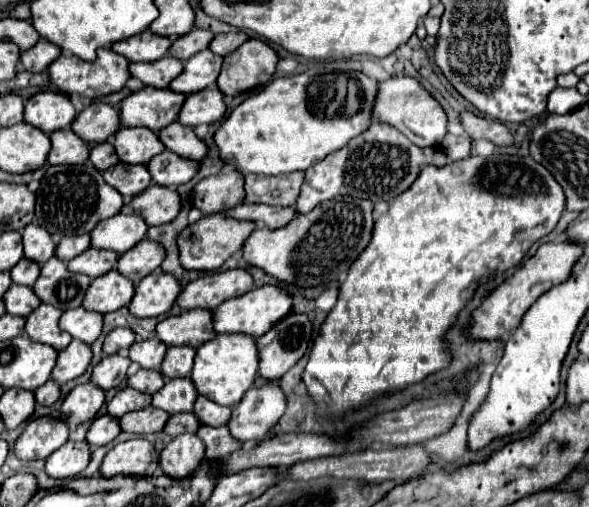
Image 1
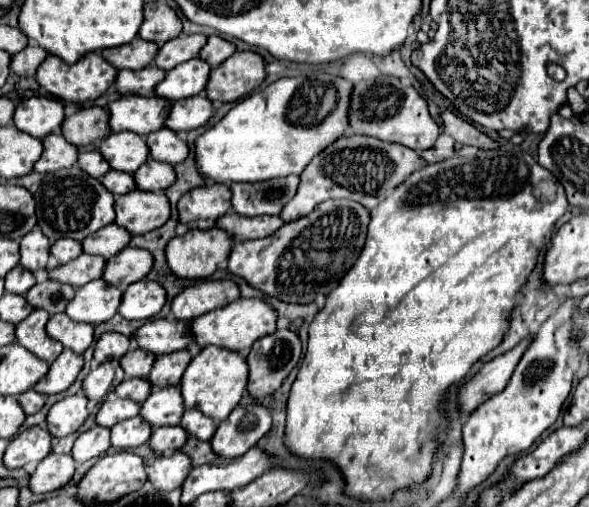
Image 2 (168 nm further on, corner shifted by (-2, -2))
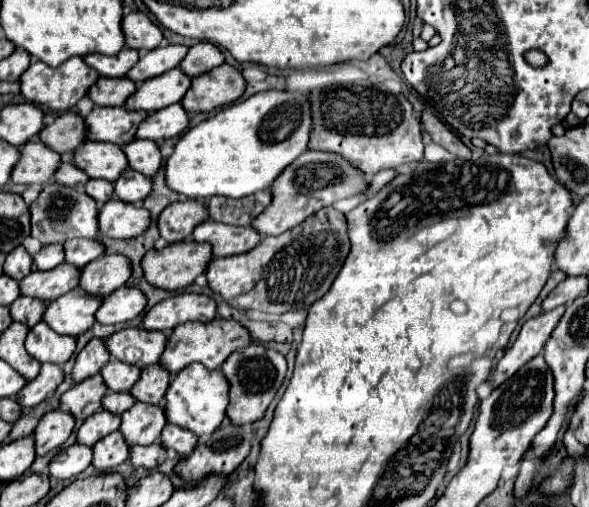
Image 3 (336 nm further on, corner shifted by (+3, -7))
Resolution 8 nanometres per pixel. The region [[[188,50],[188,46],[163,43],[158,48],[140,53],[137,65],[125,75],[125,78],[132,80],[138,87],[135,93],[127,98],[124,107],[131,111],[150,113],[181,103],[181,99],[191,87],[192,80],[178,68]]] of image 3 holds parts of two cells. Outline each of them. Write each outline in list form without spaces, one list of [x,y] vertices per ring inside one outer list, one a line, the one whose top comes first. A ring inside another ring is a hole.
[[[163,43],[158,48],[142,52],[137,65],[129,70],[125,78],[132,80],[135,85],[156,78],[159,74],[177,68],[184,56],[187,55],[188,50],[188,46]]]
[[[178,67],[172,68],[156,78],[138,84],[135,93],[127,98],[124,107],[131,111],[150,113],[181,103],[181,99],[191,87],[191,80]]]

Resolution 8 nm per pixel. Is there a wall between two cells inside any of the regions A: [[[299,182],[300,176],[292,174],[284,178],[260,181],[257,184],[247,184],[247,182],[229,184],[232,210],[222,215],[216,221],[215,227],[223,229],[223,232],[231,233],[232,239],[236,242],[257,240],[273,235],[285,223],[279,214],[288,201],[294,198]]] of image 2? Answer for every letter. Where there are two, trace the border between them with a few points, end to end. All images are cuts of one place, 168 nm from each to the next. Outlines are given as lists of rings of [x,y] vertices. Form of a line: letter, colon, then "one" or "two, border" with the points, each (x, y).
A: two, border (232, 210), (248, 216), (278, 215)

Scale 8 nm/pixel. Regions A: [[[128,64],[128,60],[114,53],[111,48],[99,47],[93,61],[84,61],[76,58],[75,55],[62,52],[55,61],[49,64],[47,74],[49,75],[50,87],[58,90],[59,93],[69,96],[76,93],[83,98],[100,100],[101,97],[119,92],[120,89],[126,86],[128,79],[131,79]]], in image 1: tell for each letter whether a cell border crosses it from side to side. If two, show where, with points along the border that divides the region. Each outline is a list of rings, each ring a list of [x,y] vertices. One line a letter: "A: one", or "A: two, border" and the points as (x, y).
A: one

